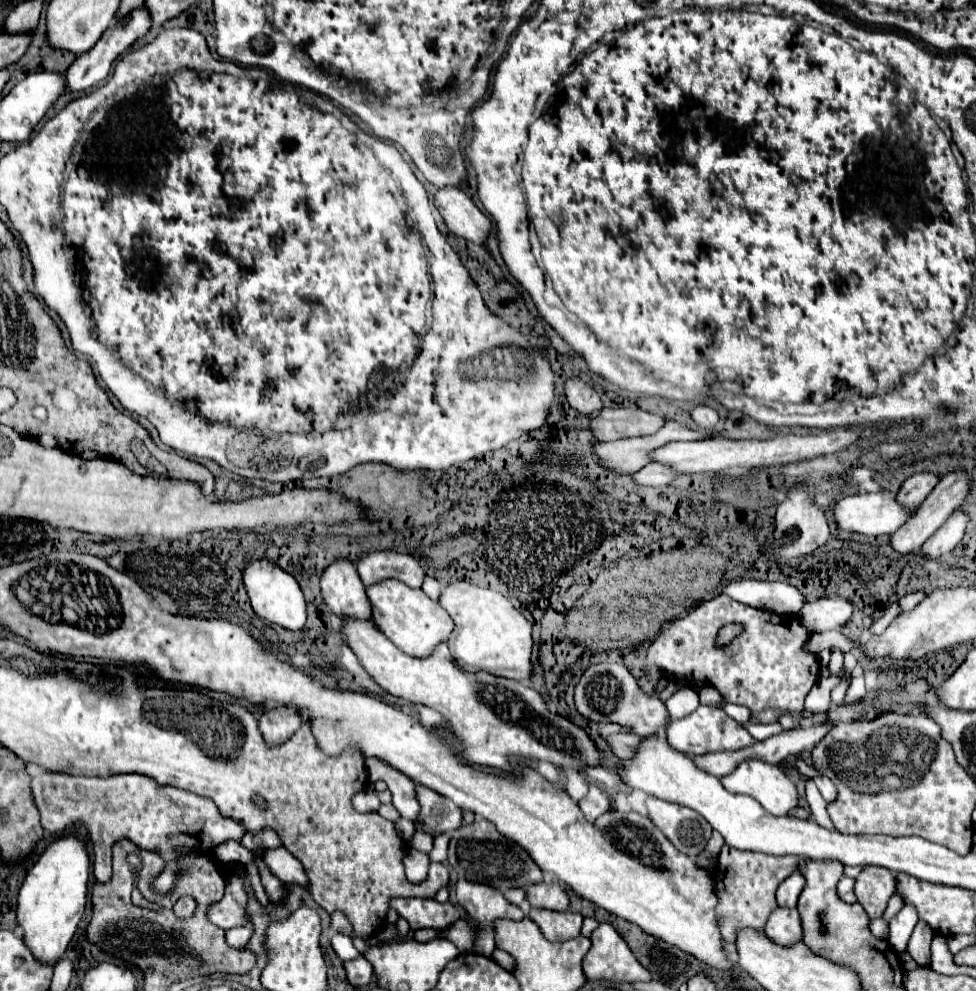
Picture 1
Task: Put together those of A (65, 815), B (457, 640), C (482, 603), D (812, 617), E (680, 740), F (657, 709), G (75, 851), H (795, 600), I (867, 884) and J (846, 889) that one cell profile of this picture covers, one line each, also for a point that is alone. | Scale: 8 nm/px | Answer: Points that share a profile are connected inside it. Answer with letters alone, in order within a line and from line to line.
A
B C
D
E
F
G
H
I
J

